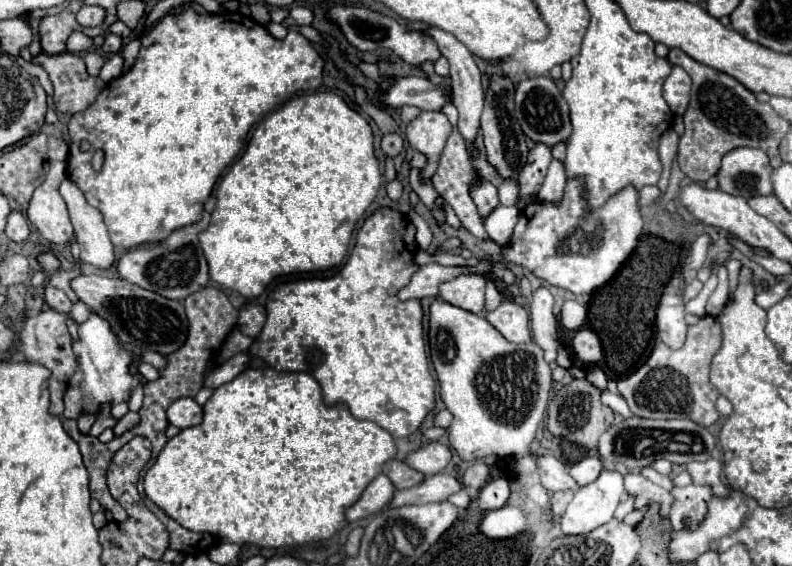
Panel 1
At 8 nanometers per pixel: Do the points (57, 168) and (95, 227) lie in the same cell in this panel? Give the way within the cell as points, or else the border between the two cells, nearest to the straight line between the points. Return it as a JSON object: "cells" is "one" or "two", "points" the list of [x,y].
{"cells":"two","points":[[66,177],[65,180],[61,182],[59,192],[61,193],[61,196],[63,197],[65,204],[67,205],[67,210],[74,228],[73,240]]}

